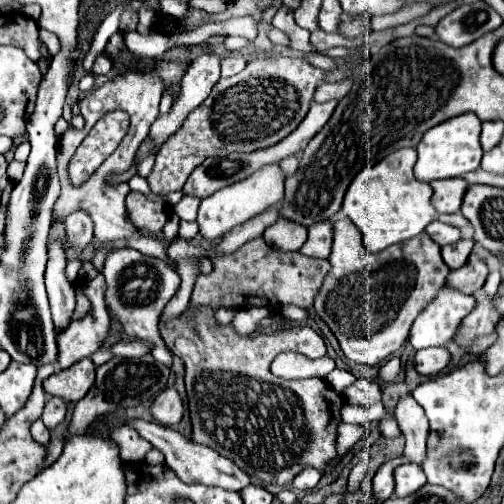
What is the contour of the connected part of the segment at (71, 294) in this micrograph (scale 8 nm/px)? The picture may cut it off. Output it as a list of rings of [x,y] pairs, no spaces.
[[[52,242],[48,246],[48,266],[46,266],[46,292],[50,298],[50,308],[52,308],[52,320],[54,326],[64,332],[66,326],[70,324],[70,318],[76,308],[76,292],[72,284],[68,284],[64,276],[66,268],[66,252],[64,252],[64,242]]]

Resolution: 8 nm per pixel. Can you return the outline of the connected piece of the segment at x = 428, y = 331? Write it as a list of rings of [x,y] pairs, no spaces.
[[[442,286],[436,298],[418,314],[410,330],[410,344],[420,348],[444,346],[452,340],[456,326],[474,310],[476,300],[452,286]]]

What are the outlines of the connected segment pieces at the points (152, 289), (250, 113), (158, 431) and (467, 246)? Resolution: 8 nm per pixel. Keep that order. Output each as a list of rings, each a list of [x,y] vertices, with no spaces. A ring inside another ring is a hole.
[[[120,248],[112,250],[106,260],[102,274],[106,278],[106,292],[104,300],[108,306],[110,316],[122,326],[124,334],[134,340],[142,340],[151,346],[151,354],[154,360],[172,366],[172,352],[168,346],[164,346],[164,340],[160,338],[158,330],[158,318],[168,300],[176,294],[180,286],[180,276],[176,274],[176,262],[168,266],[168,262],[160,258],[152,258],[146,254],[140,254],[132,248]]]
[[[260,54],[256,56],[240,74],[232,78],[222,78],[210,92],[210,96],[192,112],[188,114],[188,120],[180,126],[178,132],[174,132],[158,150],[158,160],[146,178],[150,184],[150,190],[156,196],[166,196],[170,192],[182,190],[186,178],[192,174],[196,166],[200,166],[208,156],[226,156],[230,152],[250,152],[258,148],[272,146],[286,138],[308,114],[308,108],[314,100],[314,92],[318,86],[318,80],[326,80],[326,72],[322,68],[316,68],[308,64],[304,58],[286,58],[280,54]]]
[[[130,418],[130,420],[122,420],[122,424],[138,430],[138,434],[148,440],[154,448],[158,448],[164,458],[166,458],[166,466],[170,470],[176,472],[176,476],[186,482],[186,484],[206,484],[206,486],[220,486],[224,490],[232,490],[232,492],[240,492],[242,488],[246,488],[250,484],[250,478],[248,474],[244,474],[232,460],[220,456],[216,450],[208,448],[208,446],[200,446],[200,444],[194,444],[190,442],[188,438],[184,438],[182,434],[178,434],[176,430],[172,428],[166,428],[166,426],[160,426],[156,422],[146,422],[146,420],[140,420],[140,418]]]
[[[460,240],[460,242],[454,242],[454,244],[442,246],[442,258],[444,258],[446,266],[450,270],[456,270],[456,268],[464,266],[470,252],[472,252],[472,246],[474,246],[472,240]]]

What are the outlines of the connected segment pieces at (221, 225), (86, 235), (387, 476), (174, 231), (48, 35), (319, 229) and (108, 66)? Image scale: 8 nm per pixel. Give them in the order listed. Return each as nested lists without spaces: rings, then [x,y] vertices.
[[[264,166],[262,170],[248,176],[246,180],[226,186],[224,190],[220,190],[220,194],[212,194],[200,202],[198,216],[196,216],[196,222],[200,226],[200,234],[212,242],[220,240],[234,226],[264,212],[268,206],[278,204],[282,198],[284,198],[284,176],[280,172],[280,166]]]
[[[74,212],[66,218],[66,246],[84,250],[92,242],[92,220],[84,212]]]
[[[403,457],[388,460],[388,462],[384,462],[384,464],[380,466],[380,470],[374,474],[374,478],[372,478],[372,486],[374,486],[372,496],[374,496],[378,502],[384,502],[384,500],[388,500],[388,498],[394,494],[394,476],[392,476],[392,472],[394,472],[396,466],[400,466],[400,464],[403,463]]]
[[[172,214],[170,216],[170,220],[166,222],[166,226],[164,226],[164,240],[168,242],[168,240],[174,240],[176,236],[178,236],[178,222],[180,222],[180,218],[176,216],[176,214]]]
[[[40,28],[40,40],[42,40],[42,42],[48,46],[48,52],[50,52],[52,56],[58,52],[60,44],[58,44],[58,38],[56,38],[52,32],[48,32],[48,30]]]
[[[318,222],[308,228],[308,240],[300,248],[302,254],[312,258],[328,258],[332,246],[332,222]]]
[[[104,54],[98,56],[96,62],[94,62],[94,68],[92,68],[92,74],[96,74],[96,76],[106,76],[110,70],[112,70],[112,62],[110,62]]]

